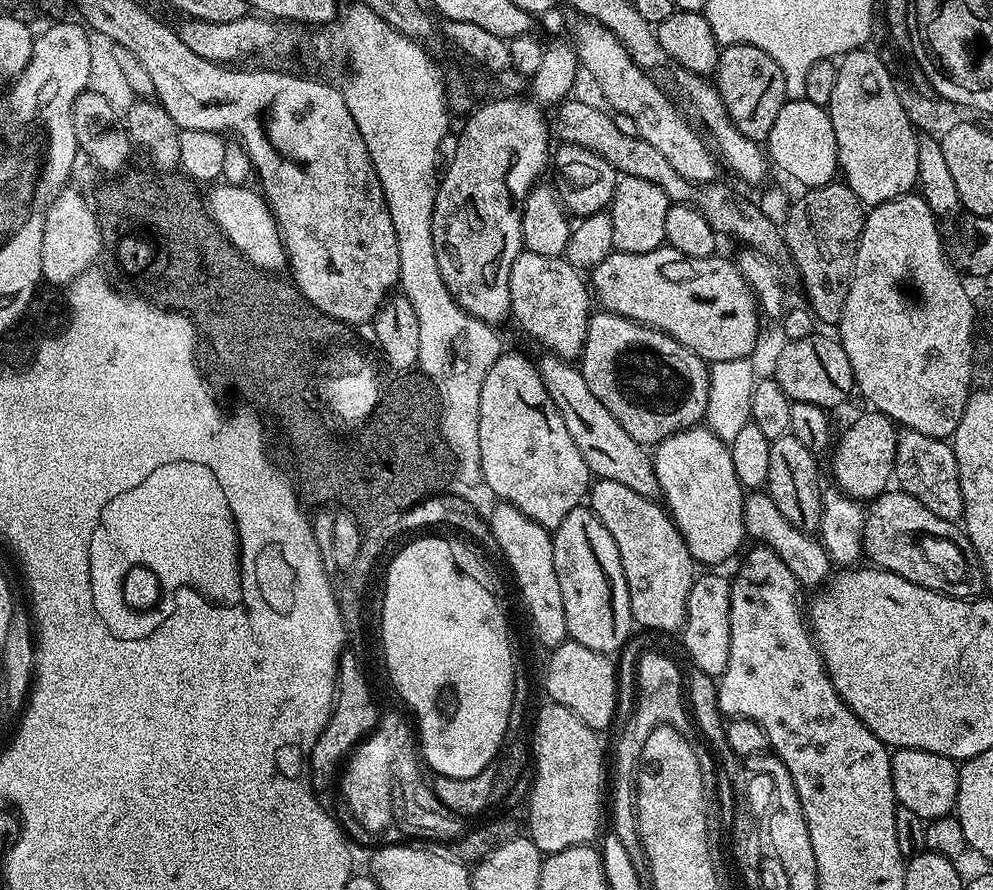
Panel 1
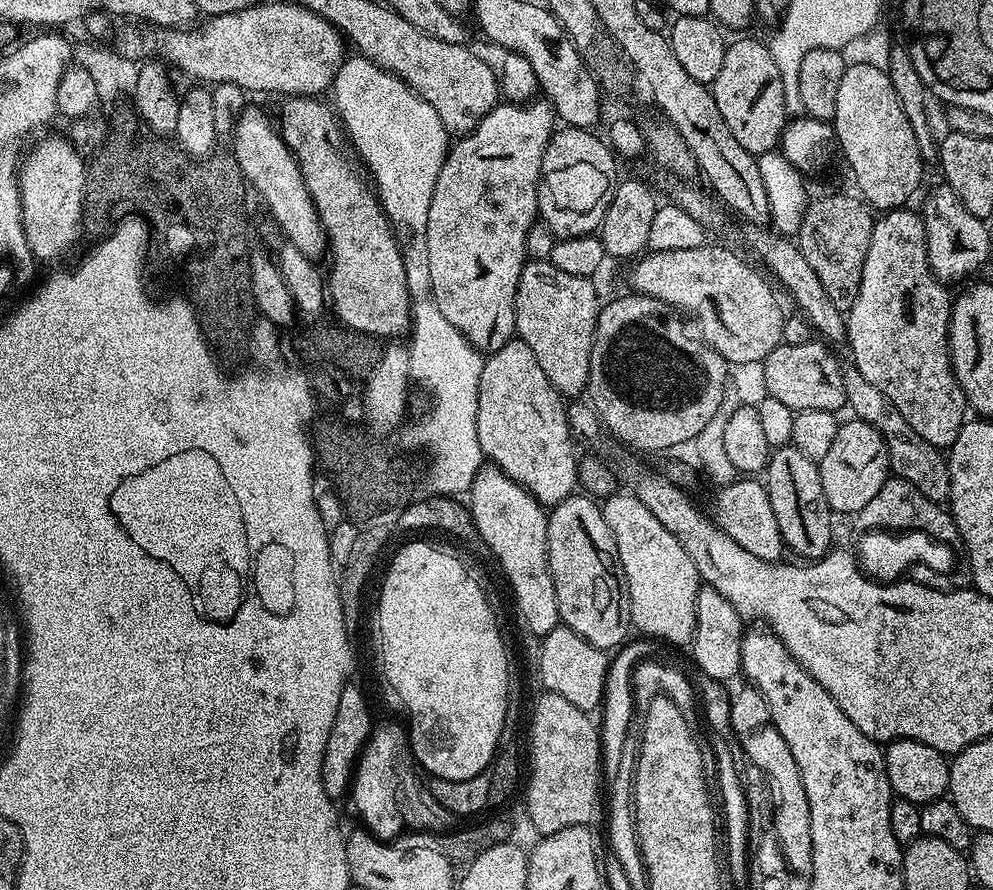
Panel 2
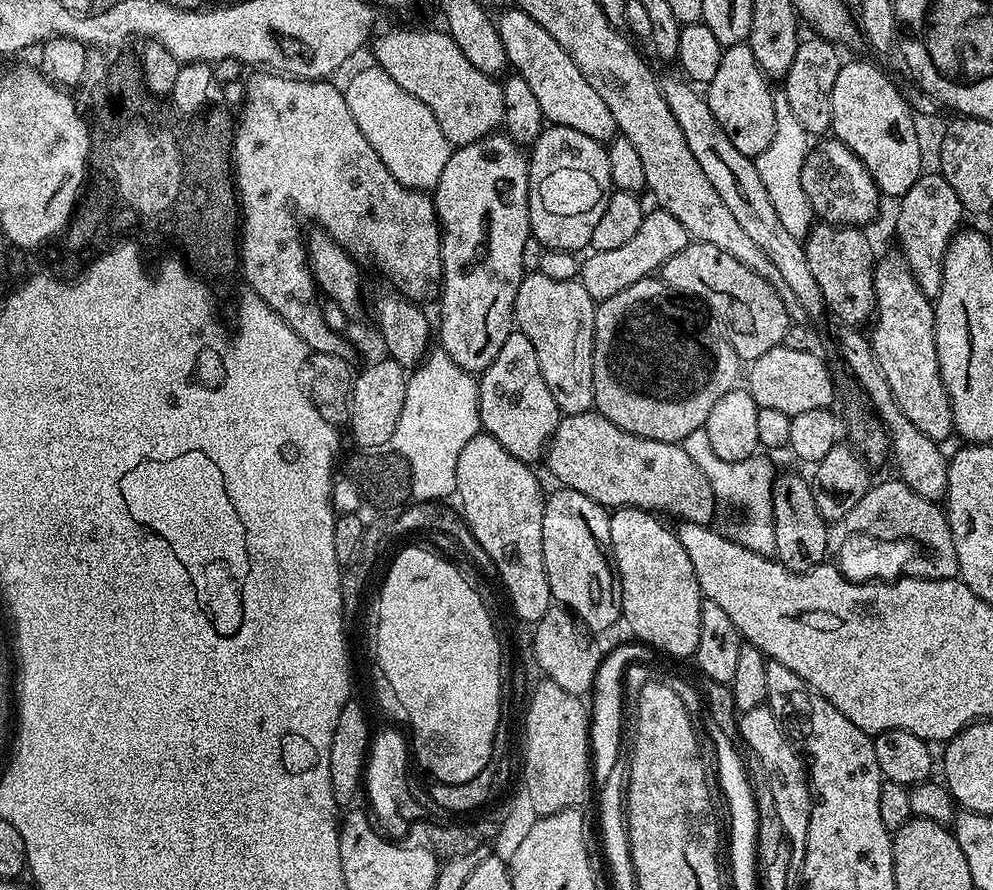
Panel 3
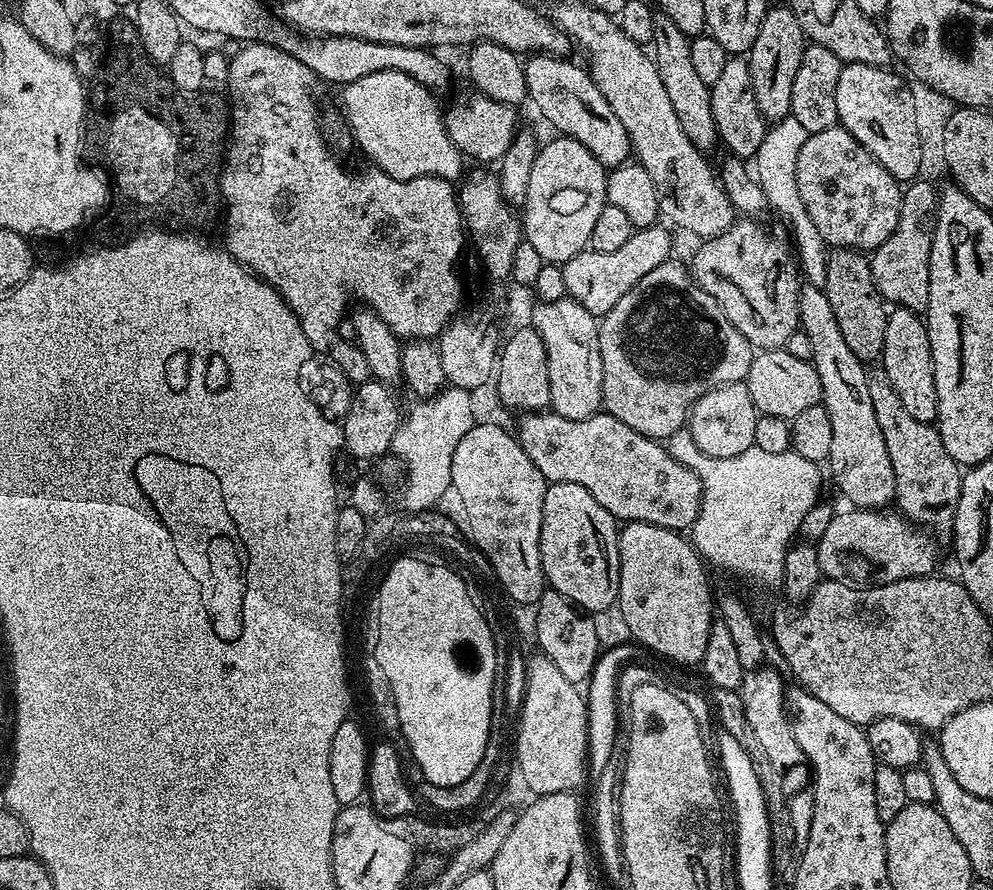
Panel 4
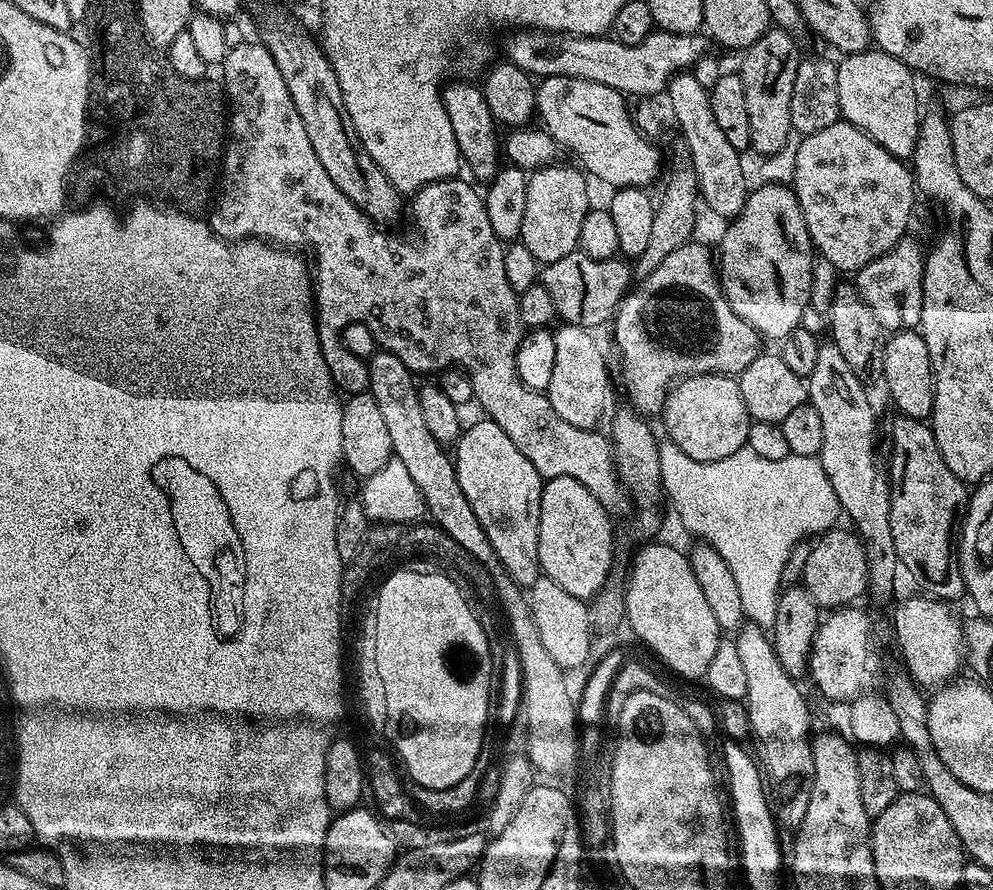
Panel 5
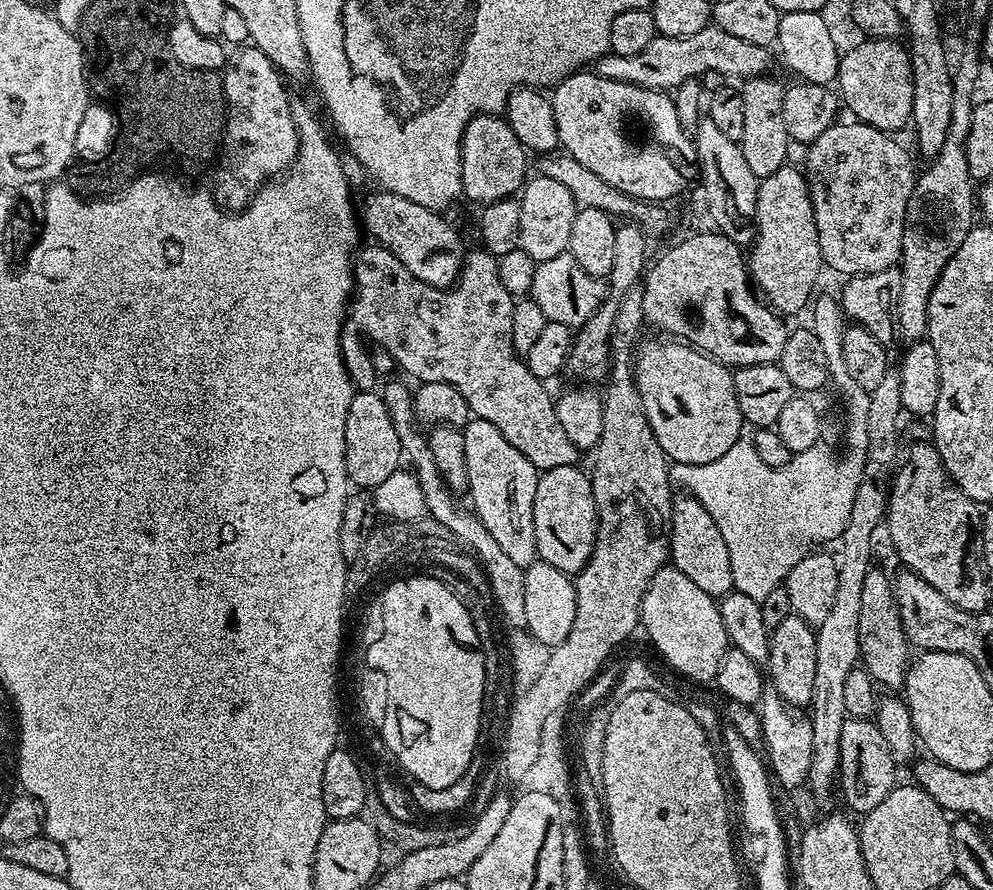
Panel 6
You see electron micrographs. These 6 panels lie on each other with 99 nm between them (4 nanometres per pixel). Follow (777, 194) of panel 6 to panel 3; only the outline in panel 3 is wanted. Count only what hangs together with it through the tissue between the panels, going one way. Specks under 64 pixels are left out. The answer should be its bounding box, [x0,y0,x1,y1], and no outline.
[662,242,790,361]

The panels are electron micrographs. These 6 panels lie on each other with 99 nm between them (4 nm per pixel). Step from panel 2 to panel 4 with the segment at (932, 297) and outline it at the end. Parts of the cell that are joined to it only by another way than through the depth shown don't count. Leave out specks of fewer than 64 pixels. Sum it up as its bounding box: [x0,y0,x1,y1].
[882,307,938,424]

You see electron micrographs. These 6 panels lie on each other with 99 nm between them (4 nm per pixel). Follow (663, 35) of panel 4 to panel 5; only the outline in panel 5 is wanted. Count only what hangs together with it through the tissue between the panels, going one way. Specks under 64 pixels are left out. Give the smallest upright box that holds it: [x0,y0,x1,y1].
[666,70,750,218]

